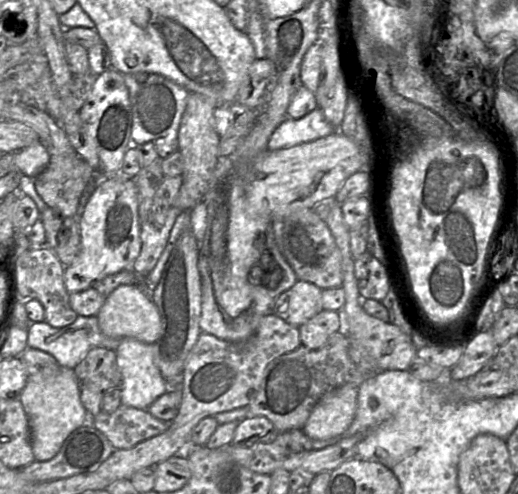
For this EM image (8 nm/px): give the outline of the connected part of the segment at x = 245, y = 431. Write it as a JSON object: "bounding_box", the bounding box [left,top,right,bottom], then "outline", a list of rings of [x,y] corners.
{"bounding_box":[232,417,277,447],"outline":[[[246,417],[238,423],[232,443],[235,446],[249,447],[257,442],[272,442],[277,435],[274,424],[266,417]]]}

